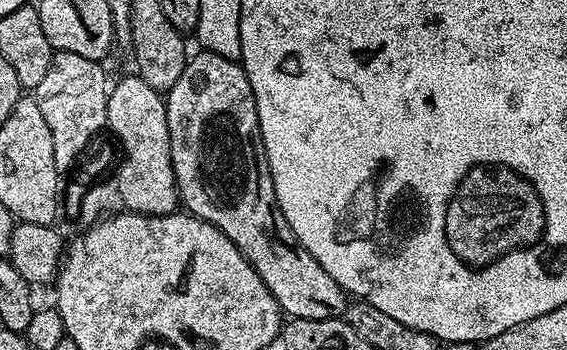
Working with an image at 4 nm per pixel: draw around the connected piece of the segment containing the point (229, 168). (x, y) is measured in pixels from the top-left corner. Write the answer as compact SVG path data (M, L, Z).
M202 50L186 63L180 80L172 84L165 95L168 132L171 136L171 160L178 185L181 205L201 222L218 226L236 248L252 264L252 268L264 280L268 292L278 301L283 315L304 320L328 320L342 318L346 313L348 295L316 259L300 244L300 240L288 228L276 200L276 188L268 168L268 160L262 143L260 120L256 112L256 100L252 84L244 72L241 61L233 62L224 56Z

